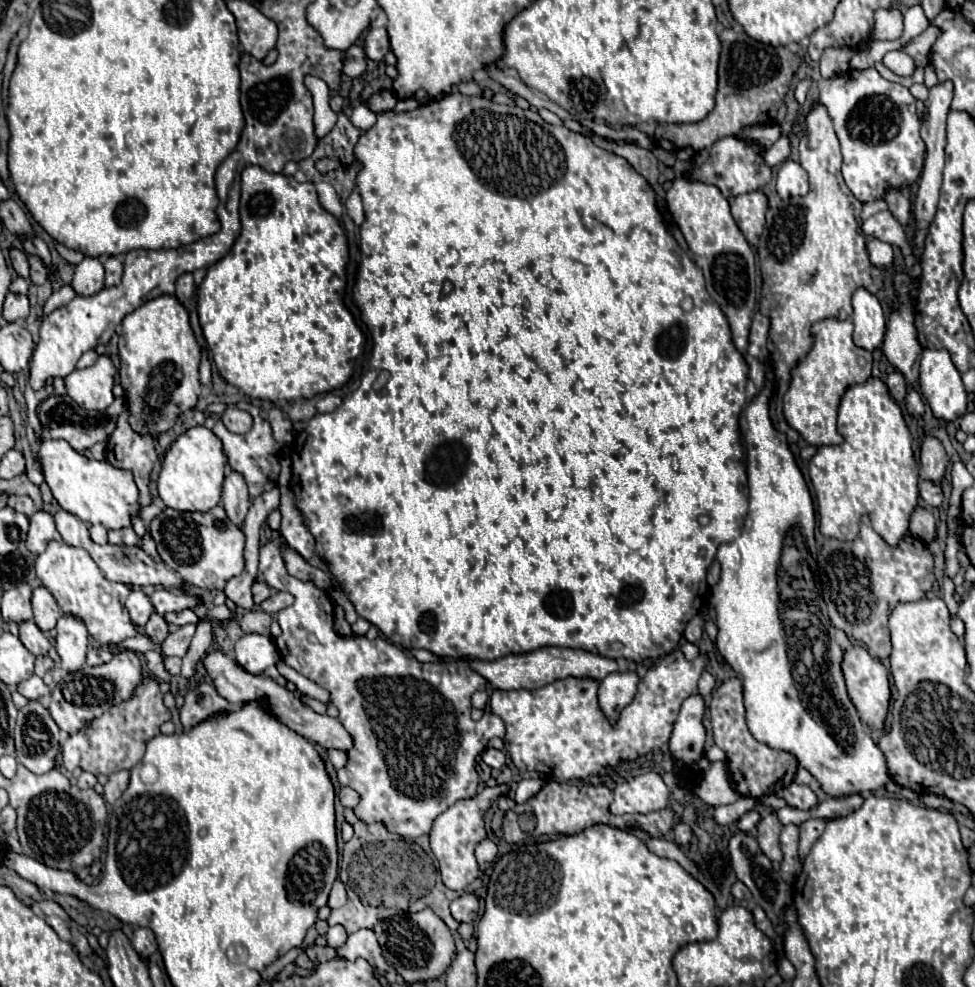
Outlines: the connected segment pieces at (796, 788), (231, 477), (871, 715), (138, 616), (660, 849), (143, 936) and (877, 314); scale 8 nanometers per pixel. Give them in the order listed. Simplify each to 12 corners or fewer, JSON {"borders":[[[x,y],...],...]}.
{"borders":[[[790,783],[776,795],[790,807],[816,807],[814,791],[806,785]],[[228,471],[222,485],[222,507],[242,527],[250,509],[244,477]],[[862,645],[844,653],[848,693],[862,723],[884,729],[886,667]],[[132,591],[126,609],[136,629],[144,627],[154,605],[142,591]],[[666,839],[646,841],[658,857],[678,861],[688,873],[696,875],[696,865]],[[148,927],[134,931],[132,945],[146,959],[158,949]],[[864,287],[852,295],[854,343],[874,351],[886,321],[876,295]]]}

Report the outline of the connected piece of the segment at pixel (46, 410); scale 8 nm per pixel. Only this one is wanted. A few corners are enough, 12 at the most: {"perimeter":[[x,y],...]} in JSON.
{"perimeter":[[50,395],[38,417],[52,439],[84,451],[106,441],[126,411],[82,409],[70,395]]}

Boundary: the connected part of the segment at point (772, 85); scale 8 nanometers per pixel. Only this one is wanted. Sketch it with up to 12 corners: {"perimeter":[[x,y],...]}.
{"perimeter":[[732,29],[720,33],[716,109],[658,123],[662,149],[710,147],[772,123],[798,55]]}

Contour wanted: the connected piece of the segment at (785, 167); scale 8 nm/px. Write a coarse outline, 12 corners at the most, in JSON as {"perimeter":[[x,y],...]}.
{"perimeter":[[784,161],[776,175],[780,199],[808,193],[800,163]]}

